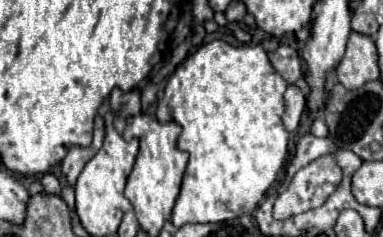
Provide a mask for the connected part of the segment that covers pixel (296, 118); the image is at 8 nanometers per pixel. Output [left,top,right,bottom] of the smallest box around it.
[283,85,305,131]

